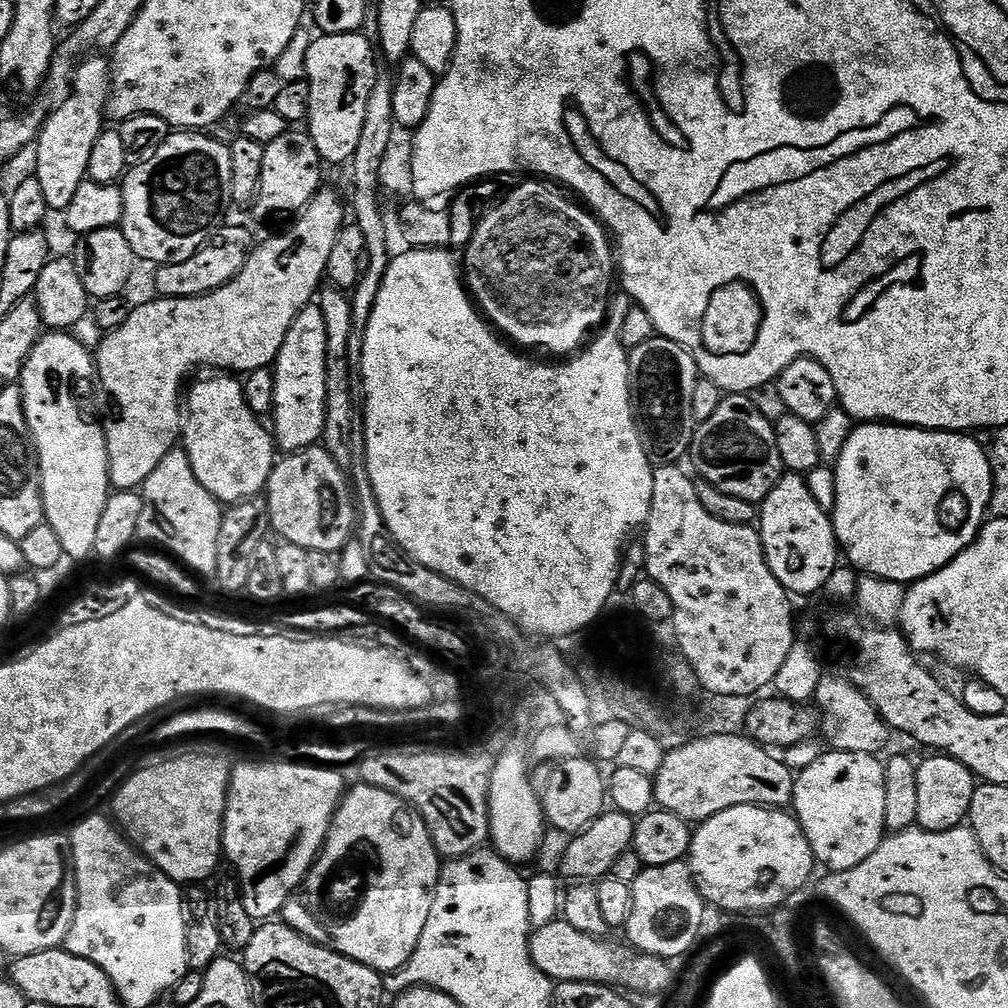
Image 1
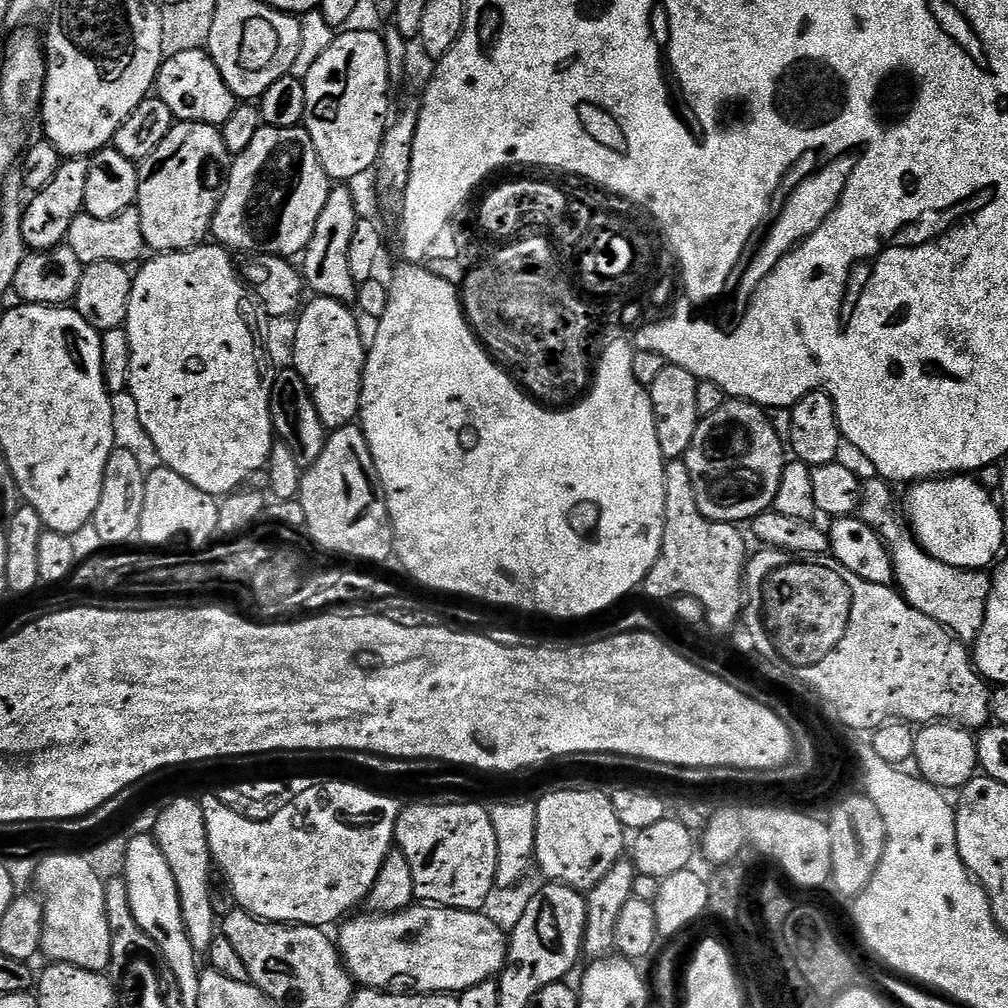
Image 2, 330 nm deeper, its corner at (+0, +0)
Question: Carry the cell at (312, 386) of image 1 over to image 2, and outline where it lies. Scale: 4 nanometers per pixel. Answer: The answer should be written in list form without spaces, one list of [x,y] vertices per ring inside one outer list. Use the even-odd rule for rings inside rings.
[[[316,296],[312,298],[312,301],[310,300],[303,305],[302,311],[295,321],[295,323],[297,322],[296,337],[292,340],[291,367],[302,378],[302,382],[306,382],[306,390],[310,390],[310,398],[314,398],[318,418],[322,418],[325,429],[344,428],[353,423],[360,415],[366,336],[364,340],[363,334],[360,333],[360,324],[356,321],[357,313],[349,305],[340,300],[332,300],[328,296]]]

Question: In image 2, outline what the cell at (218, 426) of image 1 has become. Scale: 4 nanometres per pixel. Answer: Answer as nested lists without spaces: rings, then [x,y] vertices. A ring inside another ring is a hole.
[[[208,242],[199,248],[189,248],[186,252],[165,252],[145,259],[132,277],[130,290],[130,306],[128,307],[128,337],[130,338],[130,382],[128,392],[136,403],[136,416],[144,427],[150,443],[156,447],[160,455],[159,463],[163,467],[174,470],[174,474],[182,474],[190,486],[198,486],[206,494],[223,498],[239,489],[247,481],[250,474],[261,471],[267,465],[268,455],[272,452],[274,429],[270,414],[270,398],[272,397],[272,378],[274,368],[268,365],[268,352],[264,349],[264,336],[260,333],[261,309],[243,279],[238,275],[238,268],[232,265],[233,257],[223,247]]]

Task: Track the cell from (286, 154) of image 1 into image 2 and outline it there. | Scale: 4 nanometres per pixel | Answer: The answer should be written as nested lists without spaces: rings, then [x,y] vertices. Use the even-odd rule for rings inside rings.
[[[261,126],[250,146],[227,169],[211,235],[217,245],[233,253],[299,257],[318,226],[318,214],[326,206],[329,191],[328,175],[304,127]]]

